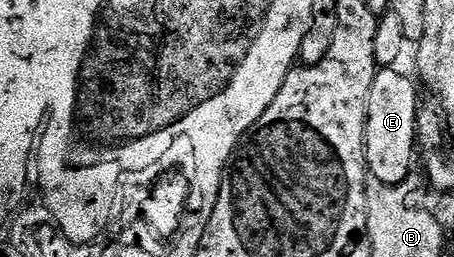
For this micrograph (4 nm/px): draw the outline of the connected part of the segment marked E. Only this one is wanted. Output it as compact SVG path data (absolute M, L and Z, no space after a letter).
M386 66L374 75L366 115L366 167L369 175L390 185L401 184L412 173L414 152L418 148L419 85L398 70Z

